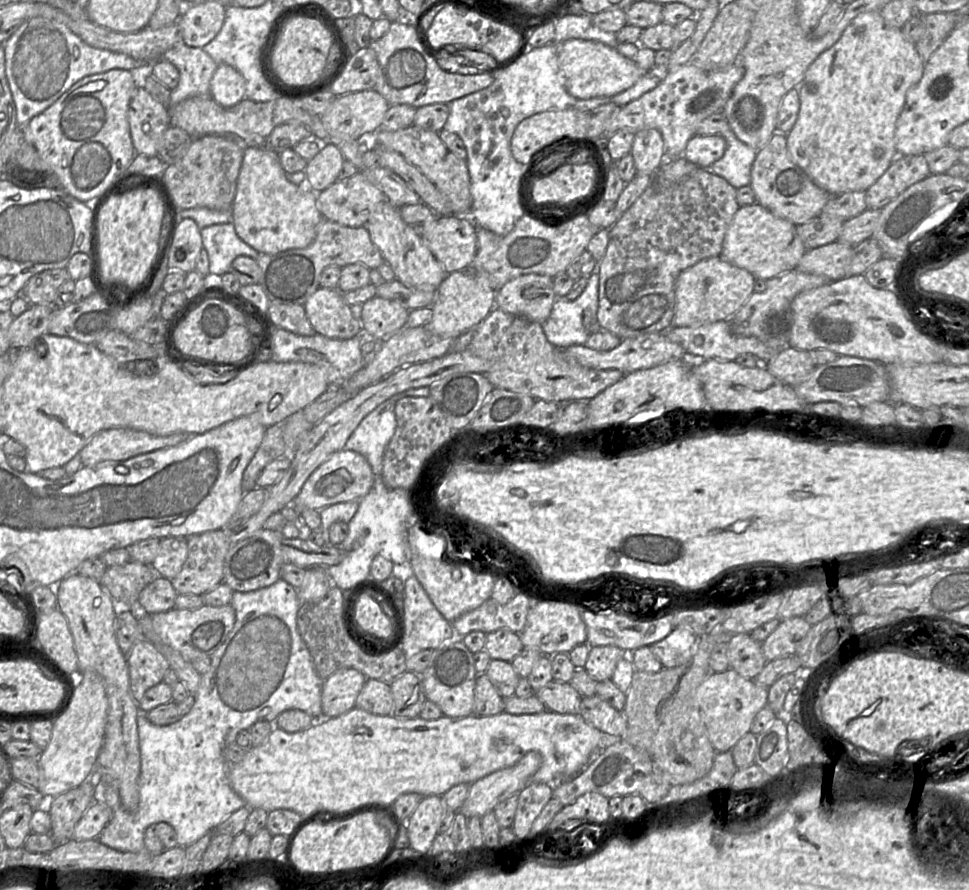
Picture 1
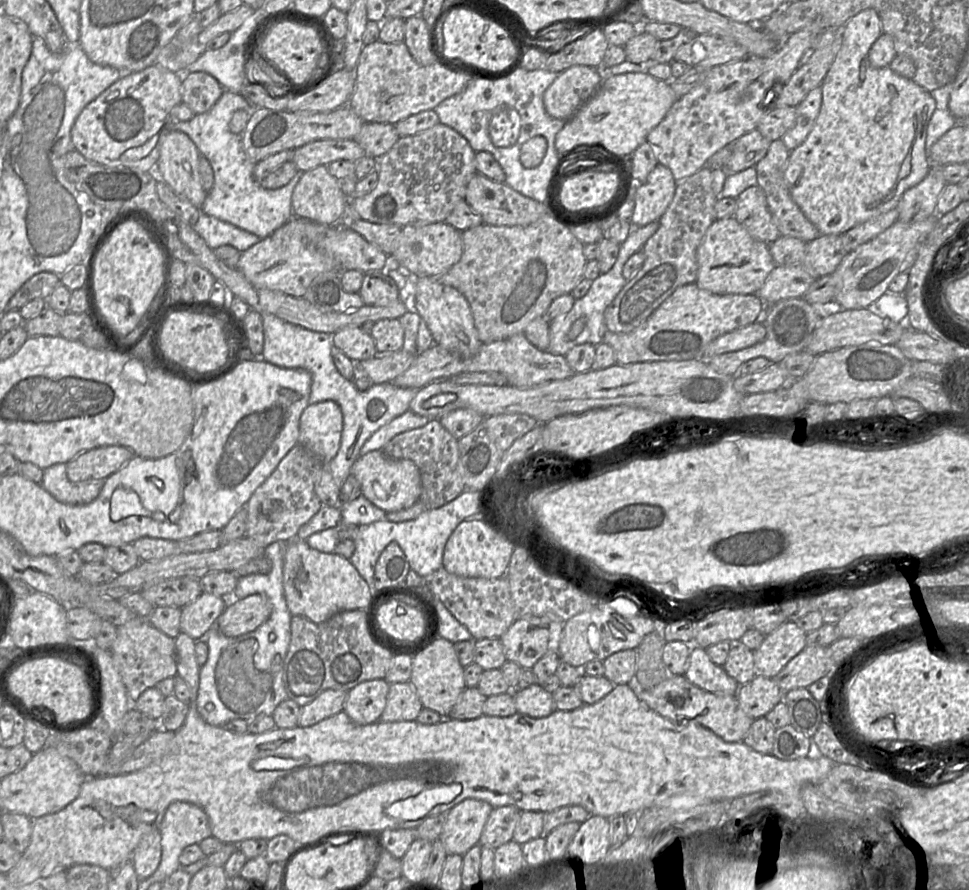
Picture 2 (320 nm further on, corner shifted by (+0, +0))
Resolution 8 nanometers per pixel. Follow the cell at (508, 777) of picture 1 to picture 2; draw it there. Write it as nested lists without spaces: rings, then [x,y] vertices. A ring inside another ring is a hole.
[[[468,798],[446,814],[442,832],[438,838],[444,845],[447,855],[463,856],[479,840],[493,807],[481,800]]]

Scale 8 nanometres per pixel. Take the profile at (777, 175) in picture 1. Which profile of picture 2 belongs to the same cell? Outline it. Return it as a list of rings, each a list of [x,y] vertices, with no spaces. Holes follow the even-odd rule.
[[[758,185],[739,194],[733,216],[753,238],[766,244],[781,236],[768,208],[766,195]]]

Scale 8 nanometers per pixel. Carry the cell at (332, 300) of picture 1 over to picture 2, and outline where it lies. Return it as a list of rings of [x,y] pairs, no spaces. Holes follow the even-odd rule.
[[[364,327],[342,328],[332,335],[332,342],[354,362],[370,359],[378,353],[373,337]]]

